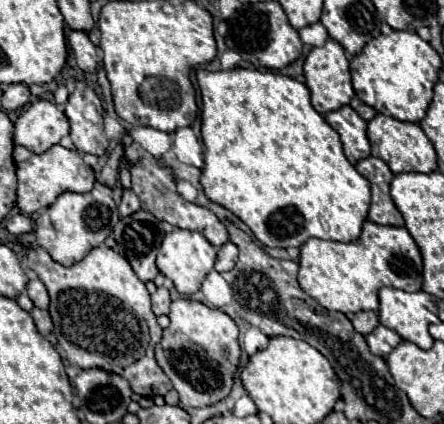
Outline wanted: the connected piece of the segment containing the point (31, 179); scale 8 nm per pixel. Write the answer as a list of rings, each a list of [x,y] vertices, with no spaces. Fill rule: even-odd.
[[[53,145],[49,151],[31,155],[27,161],[17,165],[17,207],[23,213],[43,211],[51,203],[55,203],[55,199],[61,193],[65,191],[87,193],[89,189],[93,189],[93,183],[95,183],[93,169],[85,165],[83,157],[77,151],[65,149],[61,145]]]

